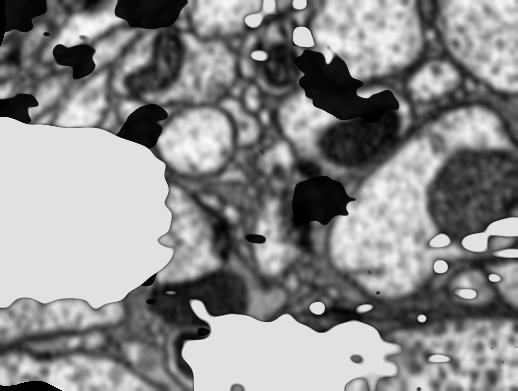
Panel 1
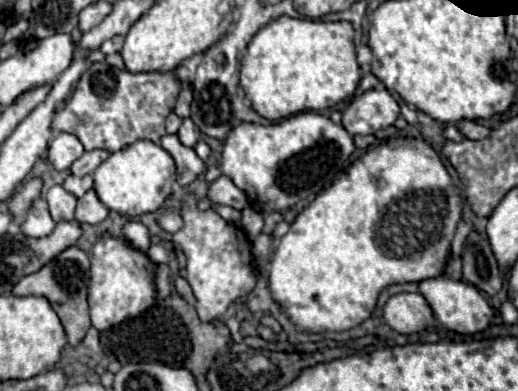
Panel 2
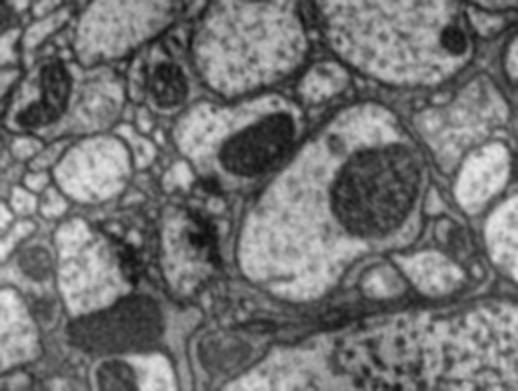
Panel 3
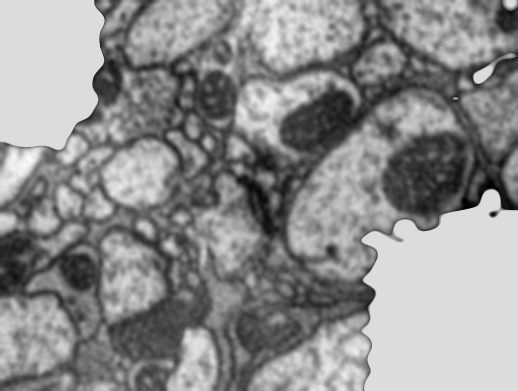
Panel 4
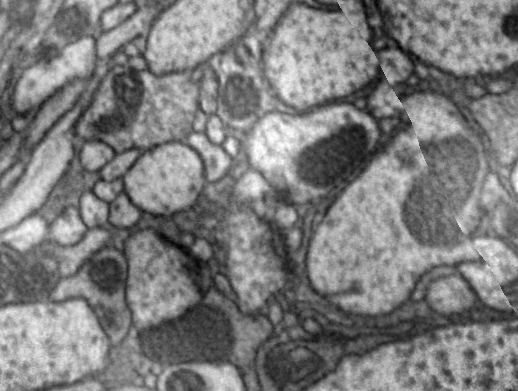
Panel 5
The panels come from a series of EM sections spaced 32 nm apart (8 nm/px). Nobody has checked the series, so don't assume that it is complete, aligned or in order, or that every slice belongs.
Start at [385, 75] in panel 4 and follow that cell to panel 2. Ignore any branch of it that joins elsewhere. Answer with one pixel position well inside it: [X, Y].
[376, 109]

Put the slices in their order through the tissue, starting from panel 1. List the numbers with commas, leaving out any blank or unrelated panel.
1, 3, 5, 4, 2

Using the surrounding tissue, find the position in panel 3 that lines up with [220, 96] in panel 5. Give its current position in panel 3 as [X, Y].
[148, 86]

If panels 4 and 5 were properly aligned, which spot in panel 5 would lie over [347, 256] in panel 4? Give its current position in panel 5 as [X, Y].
[370, 290]

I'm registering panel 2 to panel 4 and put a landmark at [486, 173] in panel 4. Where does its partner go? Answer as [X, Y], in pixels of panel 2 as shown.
[473, 226]

